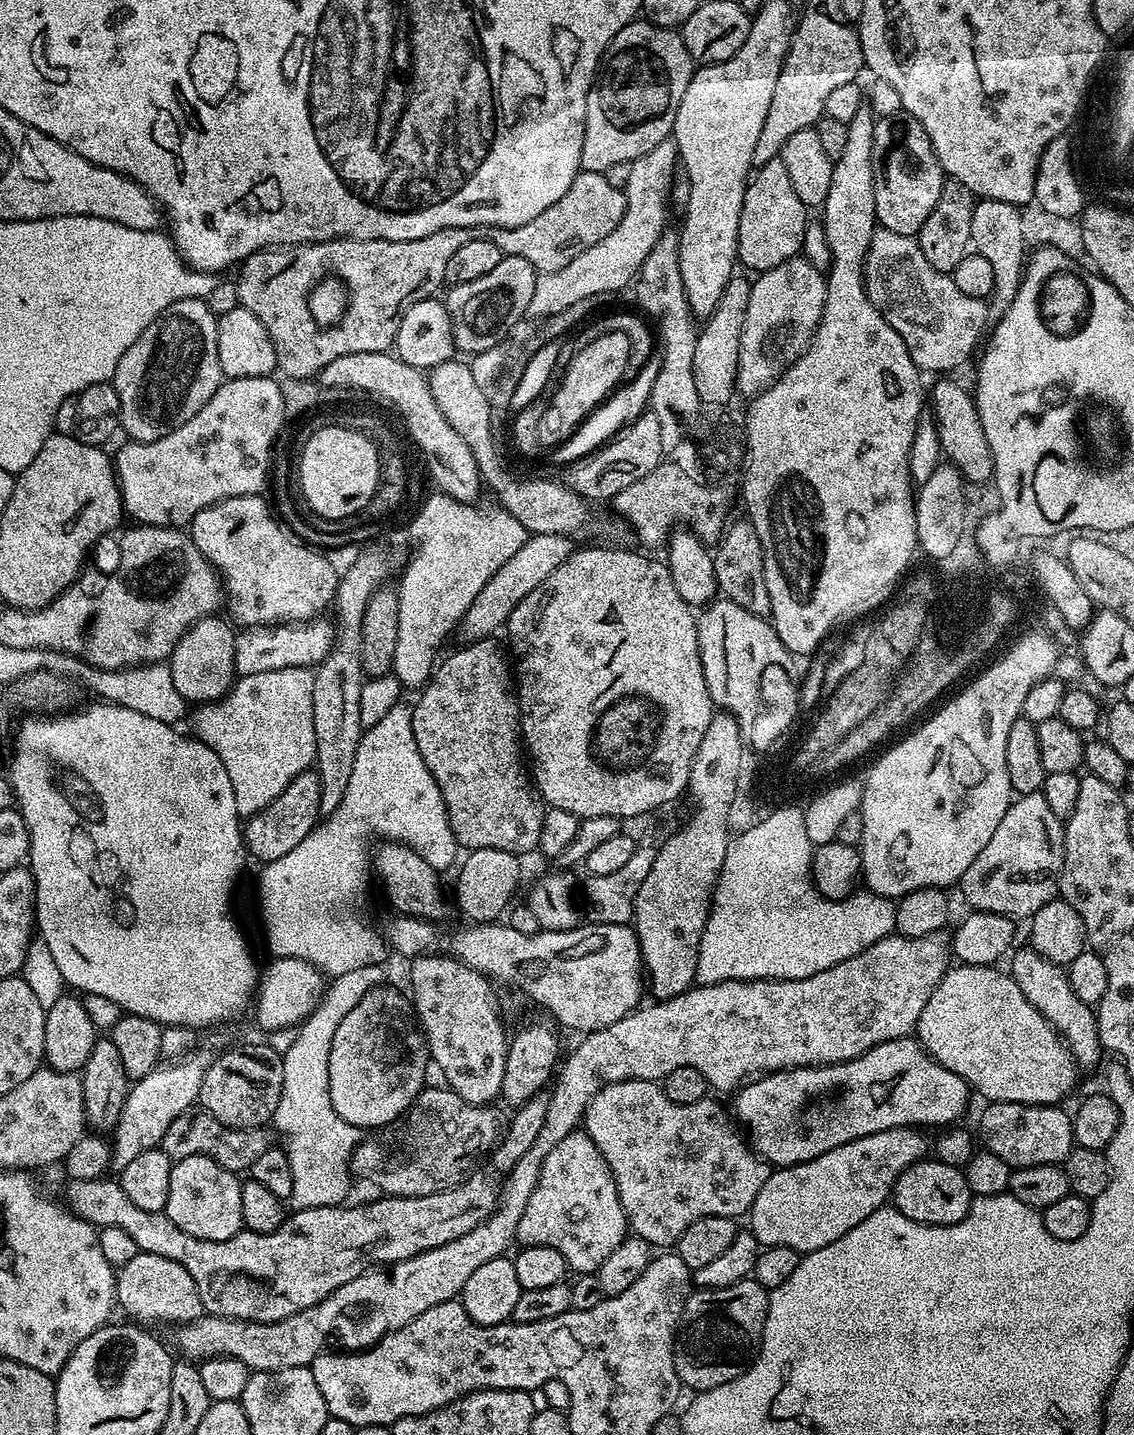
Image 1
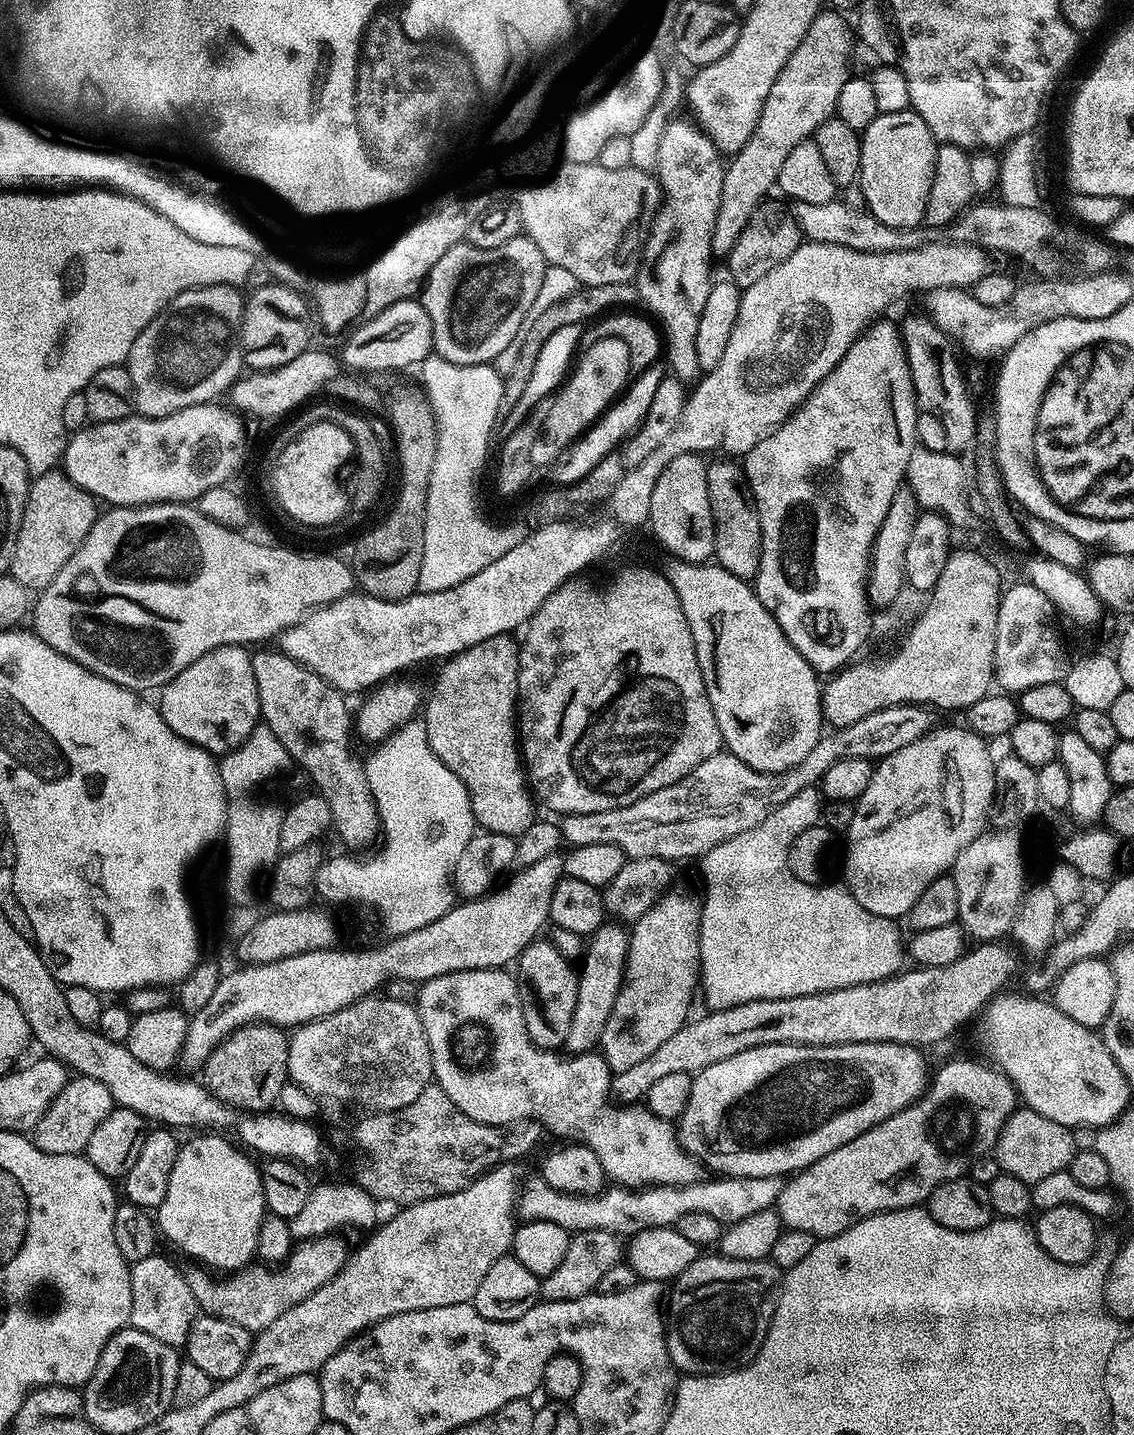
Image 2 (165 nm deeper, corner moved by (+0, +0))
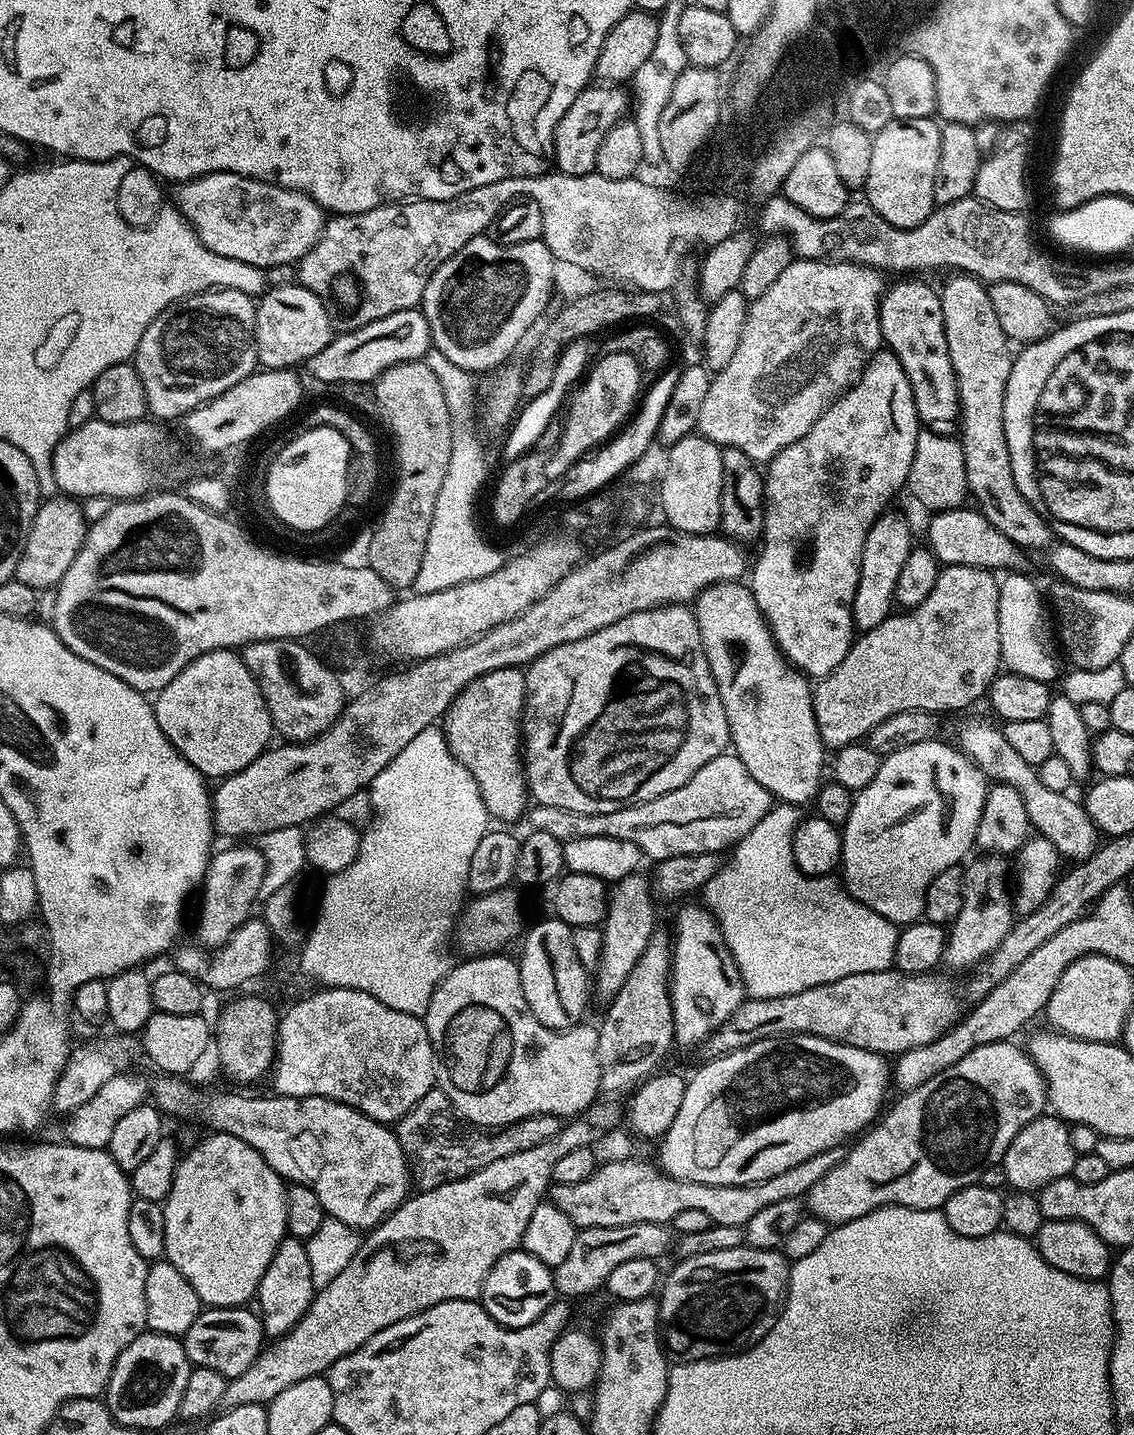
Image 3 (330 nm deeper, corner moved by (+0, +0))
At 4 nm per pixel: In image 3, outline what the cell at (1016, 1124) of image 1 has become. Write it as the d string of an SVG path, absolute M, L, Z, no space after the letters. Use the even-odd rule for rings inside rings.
M1045 1114L1031 1120L1018 1134L1006 1150L1003 1158L1007 1187L1017 1192L1039 1193L1050 1182L1063 1176L1071 1176L1077 1154L1070 1142L1069 1125L1055 1114Z

